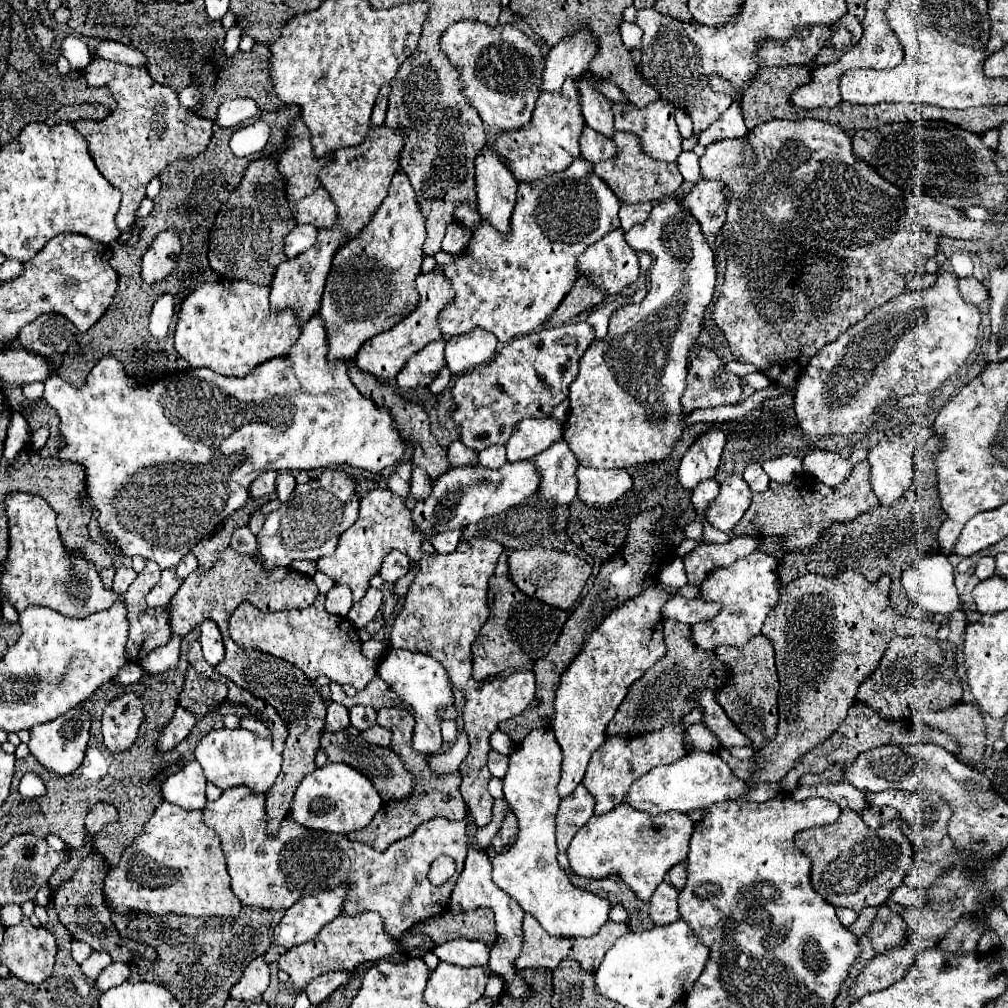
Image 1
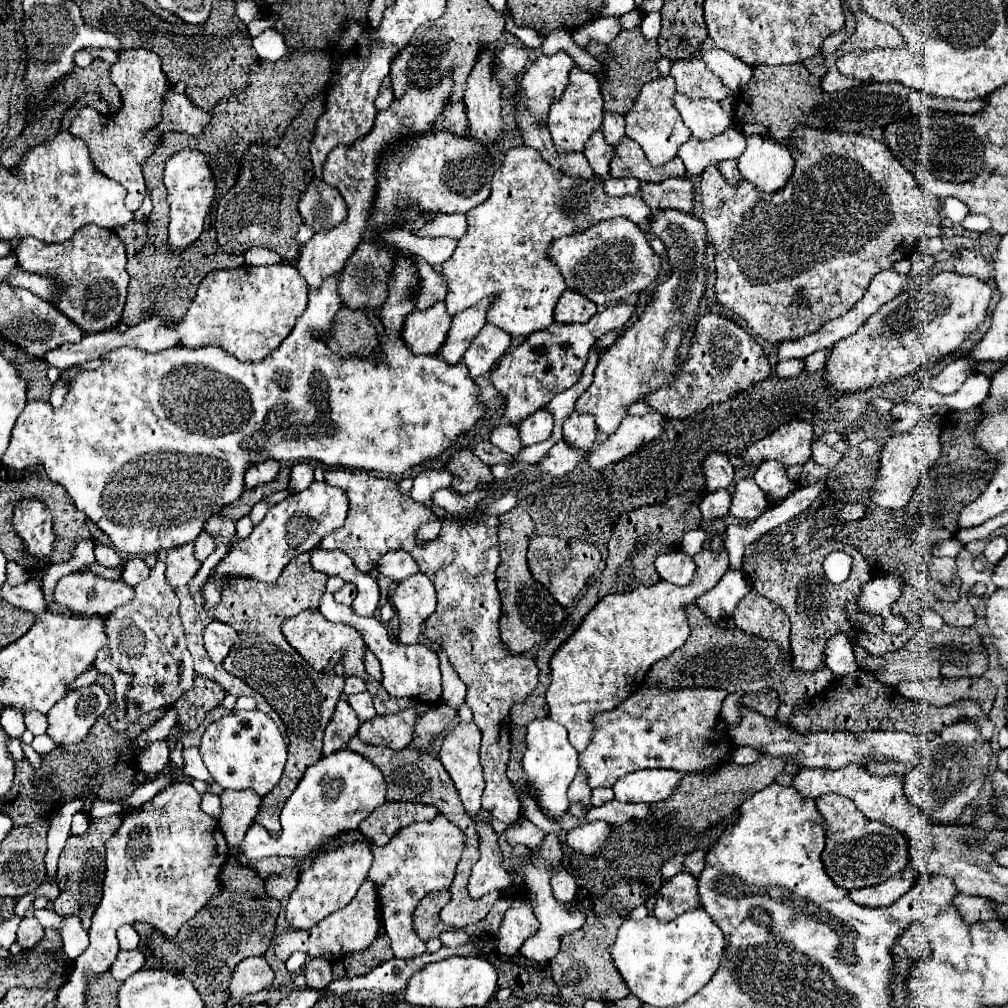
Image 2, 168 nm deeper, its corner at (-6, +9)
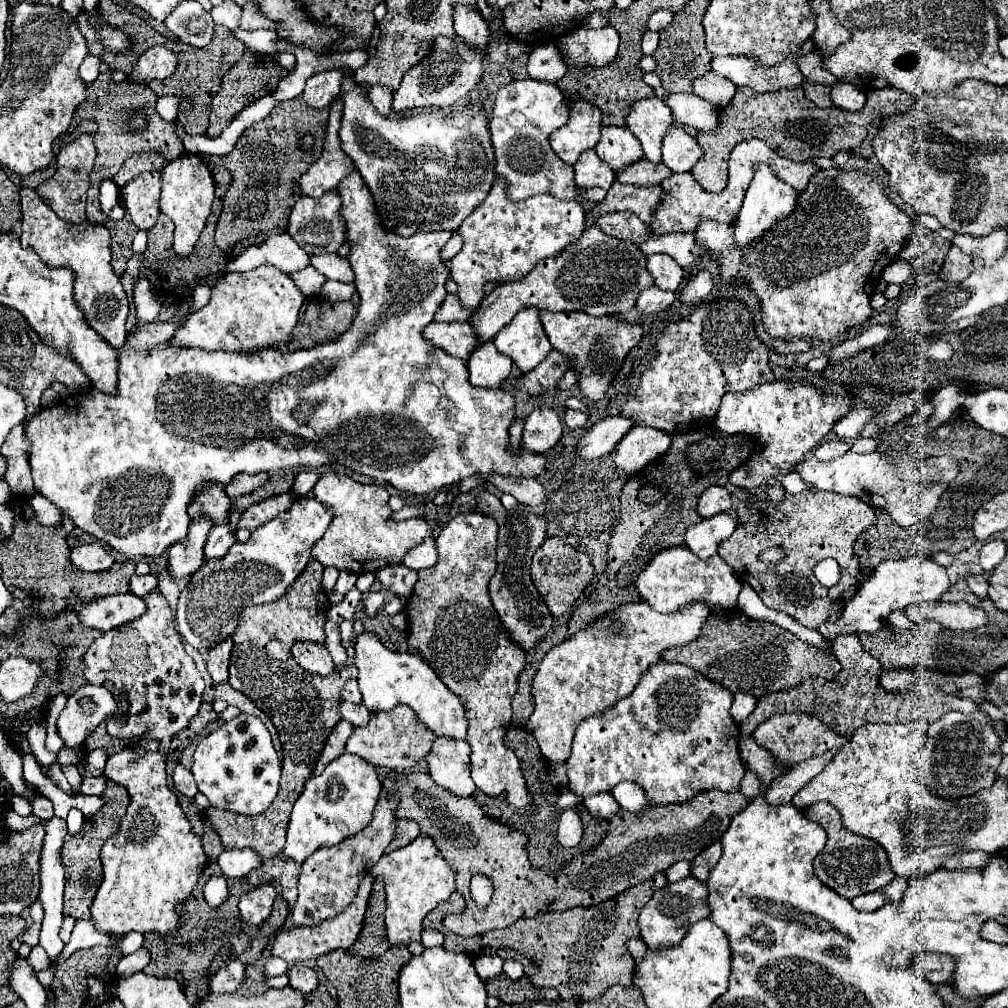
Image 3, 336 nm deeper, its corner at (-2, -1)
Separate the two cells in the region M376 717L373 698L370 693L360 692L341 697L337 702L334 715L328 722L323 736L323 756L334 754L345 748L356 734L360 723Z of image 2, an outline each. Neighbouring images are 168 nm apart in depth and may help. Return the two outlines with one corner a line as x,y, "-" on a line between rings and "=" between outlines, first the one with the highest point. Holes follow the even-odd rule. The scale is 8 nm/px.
369,692
349,694
345,699
348,701
348,704
350,704
352,710
356,712
361,723
376,717
373,698
=
341,697
337,702
334,715
328,722
323,736
323,756
334,754
337,750
345,748
349,740
356,734
360,726
360,720
350,704

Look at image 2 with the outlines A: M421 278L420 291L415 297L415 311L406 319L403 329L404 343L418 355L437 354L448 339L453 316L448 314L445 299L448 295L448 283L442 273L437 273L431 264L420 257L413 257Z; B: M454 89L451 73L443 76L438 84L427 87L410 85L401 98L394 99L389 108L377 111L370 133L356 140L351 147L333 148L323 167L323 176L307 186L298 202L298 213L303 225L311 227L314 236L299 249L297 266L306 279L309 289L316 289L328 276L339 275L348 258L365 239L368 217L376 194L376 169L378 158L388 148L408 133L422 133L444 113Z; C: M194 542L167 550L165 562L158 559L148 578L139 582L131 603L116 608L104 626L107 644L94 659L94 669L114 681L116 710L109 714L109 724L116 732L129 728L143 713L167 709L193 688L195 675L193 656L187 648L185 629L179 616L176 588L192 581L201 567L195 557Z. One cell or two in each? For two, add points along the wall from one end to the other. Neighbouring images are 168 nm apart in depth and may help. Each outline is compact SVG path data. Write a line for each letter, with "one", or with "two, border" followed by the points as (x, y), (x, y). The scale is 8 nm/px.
A: two, border (444, 301), (440, 300), (428, 308), (415, 310)
B: two, border (321, 179), (337, 189), (347, 207), (347, 215), (344, 221), (328, 231), (314, 233)
C: two, border (165, 562), (165, 580), (173, 589)

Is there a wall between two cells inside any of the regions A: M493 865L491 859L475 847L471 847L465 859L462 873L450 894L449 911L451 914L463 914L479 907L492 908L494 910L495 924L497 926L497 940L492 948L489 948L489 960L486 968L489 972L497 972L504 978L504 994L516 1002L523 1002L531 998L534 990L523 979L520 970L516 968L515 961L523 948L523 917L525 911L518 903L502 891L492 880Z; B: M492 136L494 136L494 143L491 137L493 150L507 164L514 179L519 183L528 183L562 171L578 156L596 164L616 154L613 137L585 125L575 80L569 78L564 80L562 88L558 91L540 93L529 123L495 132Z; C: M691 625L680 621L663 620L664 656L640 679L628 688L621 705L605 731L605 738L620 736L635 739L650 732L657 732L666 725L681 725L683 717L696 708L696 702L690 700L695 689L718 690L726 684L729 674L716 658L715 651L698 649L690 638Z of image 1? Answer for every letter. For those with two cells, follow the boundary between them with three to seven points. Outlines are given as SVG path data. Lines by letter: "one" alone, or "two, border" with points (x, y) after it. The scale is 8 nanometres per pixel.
A: one
B: two, border (585, 125), (578, 139), (581, 155)
C: one

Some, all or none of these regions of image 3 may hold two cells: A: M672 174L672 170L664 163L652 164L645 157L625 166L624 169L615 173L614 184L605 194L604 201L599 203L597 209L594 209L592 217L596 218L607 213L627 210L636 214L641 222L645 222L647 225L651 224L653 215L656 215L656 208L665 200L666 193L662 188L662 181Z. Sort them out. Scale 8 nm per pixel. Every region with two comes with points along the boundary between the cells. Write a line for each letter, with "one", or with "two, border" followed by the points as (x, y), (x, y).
A: two, border (615, 181), (633, 185), (660, 185)

